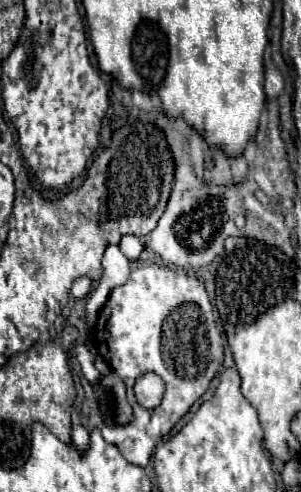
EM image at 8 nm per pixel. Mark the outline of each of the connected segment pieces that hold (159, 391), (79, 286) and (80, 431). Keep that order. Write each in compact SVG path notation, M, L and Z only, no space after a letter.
M145 374L135 384L137 400L145 408L159 406L161 398L163 398L163 392L165 392L165 384L163 384L163 380L157 374Z
M79 278L79 280L75 280L75 284L71 288L71 294L75 298L85 298L91 292L91 288L93 288L93 282L89 278Z
M73 426L73 446L83 454L89 448L89 432L83 426Z

